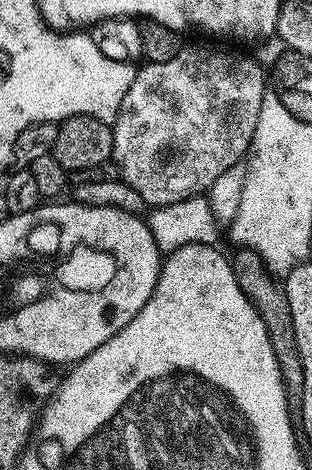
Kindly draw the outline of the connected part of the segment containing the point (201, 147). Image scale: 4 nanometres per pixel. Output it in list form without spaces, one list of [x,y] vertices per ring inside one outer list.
[[[185,45],[170,62],[145,63],[144,68],[135,69],[134,82],[125,88],[126,98],[122,98],[112,124],[112,160],[120,167],[119,179],[134,186],[145,205],[172,204],[207,193],[220,174],[245,159],[266,89],[265,69],[248,56]]]

